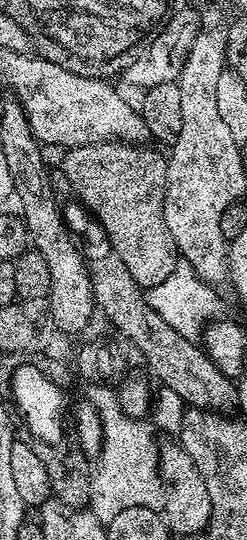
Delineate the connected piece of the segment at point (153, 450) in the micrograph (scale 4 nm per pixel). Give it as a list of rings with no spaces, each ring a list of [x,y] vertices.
[[[86,383],[84,399],[98,412],[102,420],[102,446],[100,454],[94,459],[90,469],[88,486],[88,509],[95,514],[100,521],[106,524],[115,518],[120,511],[130,509],[134,506],[143,506],[144,509],[155,509],[160,511],[165,504],[165,487],[162,484],[160,473],[160,447],[157,442],[153,442],[153,432],[144,423],[144,419],[130,416],[121,405],[121,397],[116,391],[112,392],[112,387],[104,383]]]

